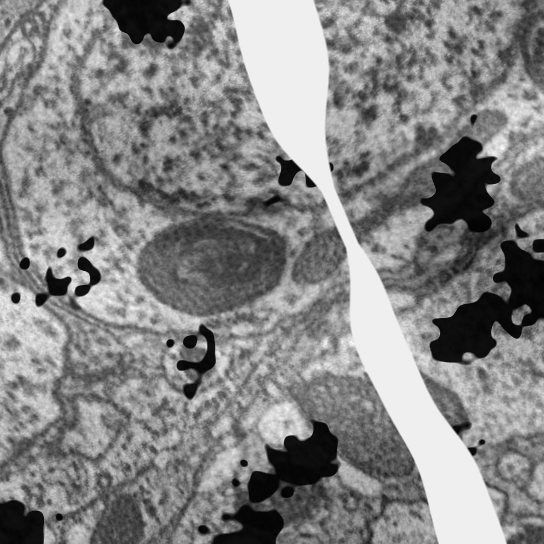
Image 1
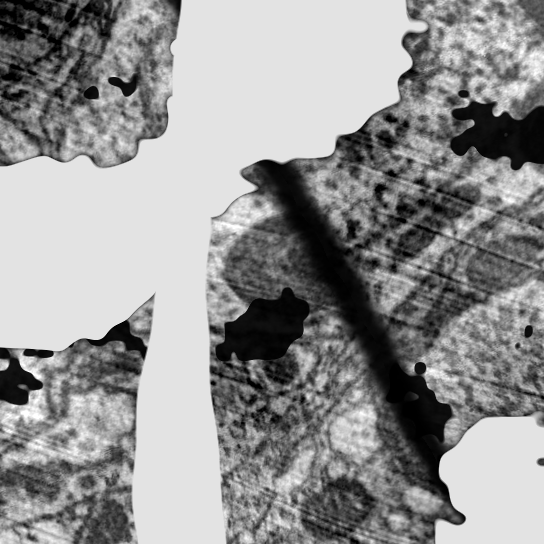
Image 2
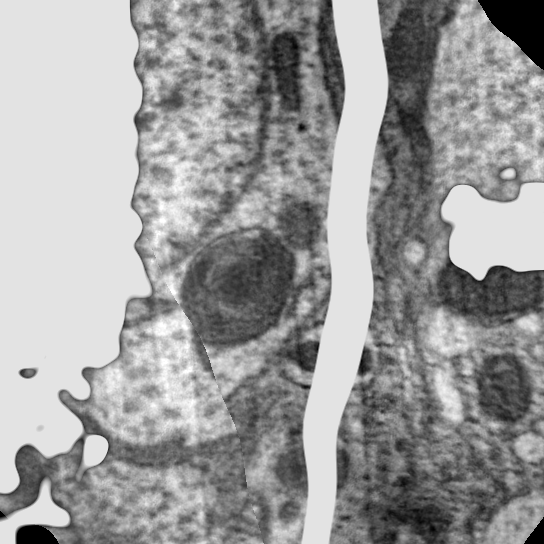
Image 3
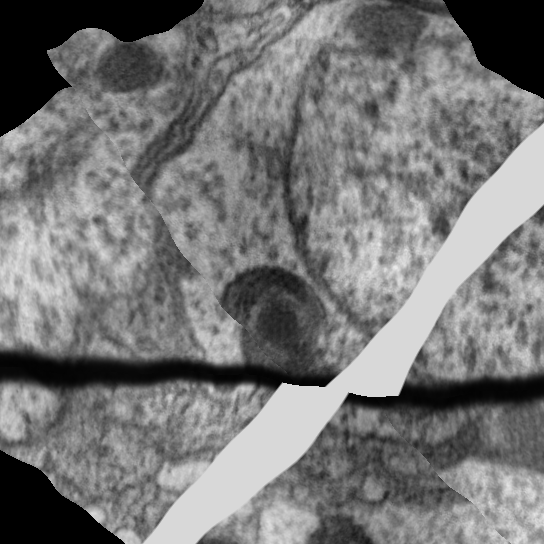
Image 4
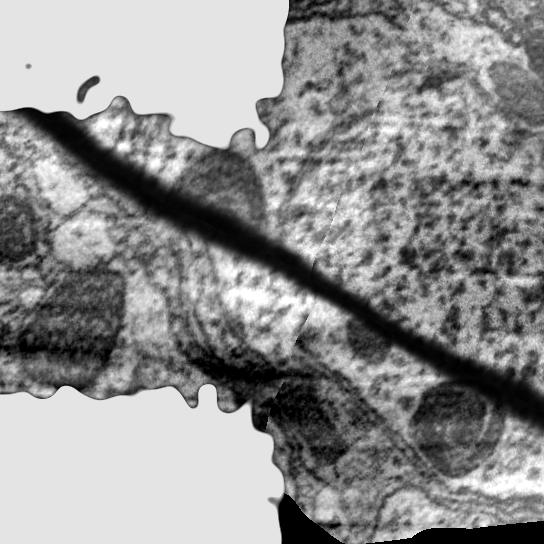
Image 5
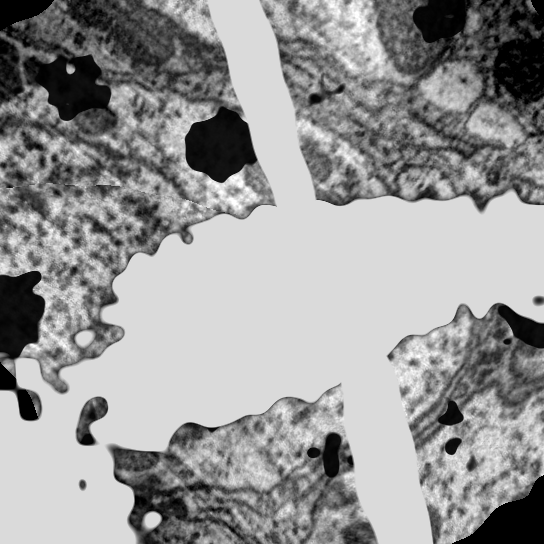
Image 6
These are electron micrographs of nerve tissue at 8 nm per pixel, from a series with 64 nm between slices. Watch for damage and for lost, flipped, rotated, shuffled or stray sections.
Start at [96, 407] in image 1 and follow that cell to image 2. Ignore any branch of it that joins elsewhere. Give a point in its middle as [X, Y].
[87, 435]

